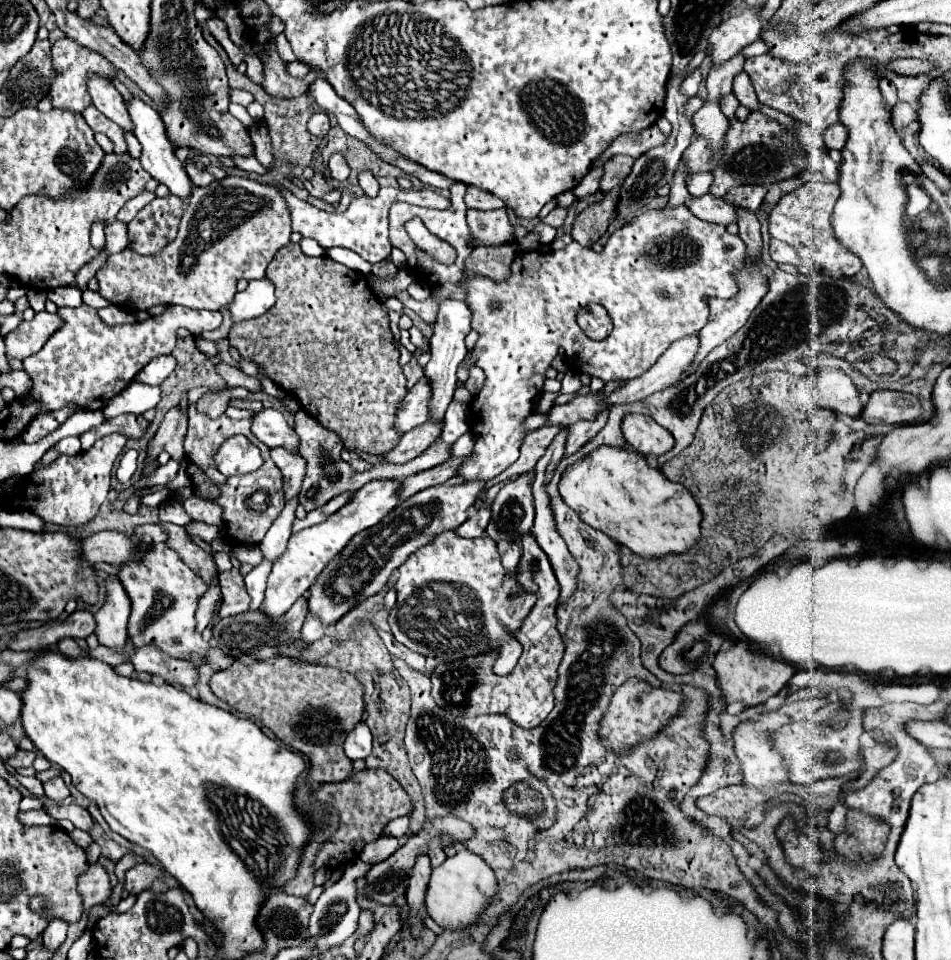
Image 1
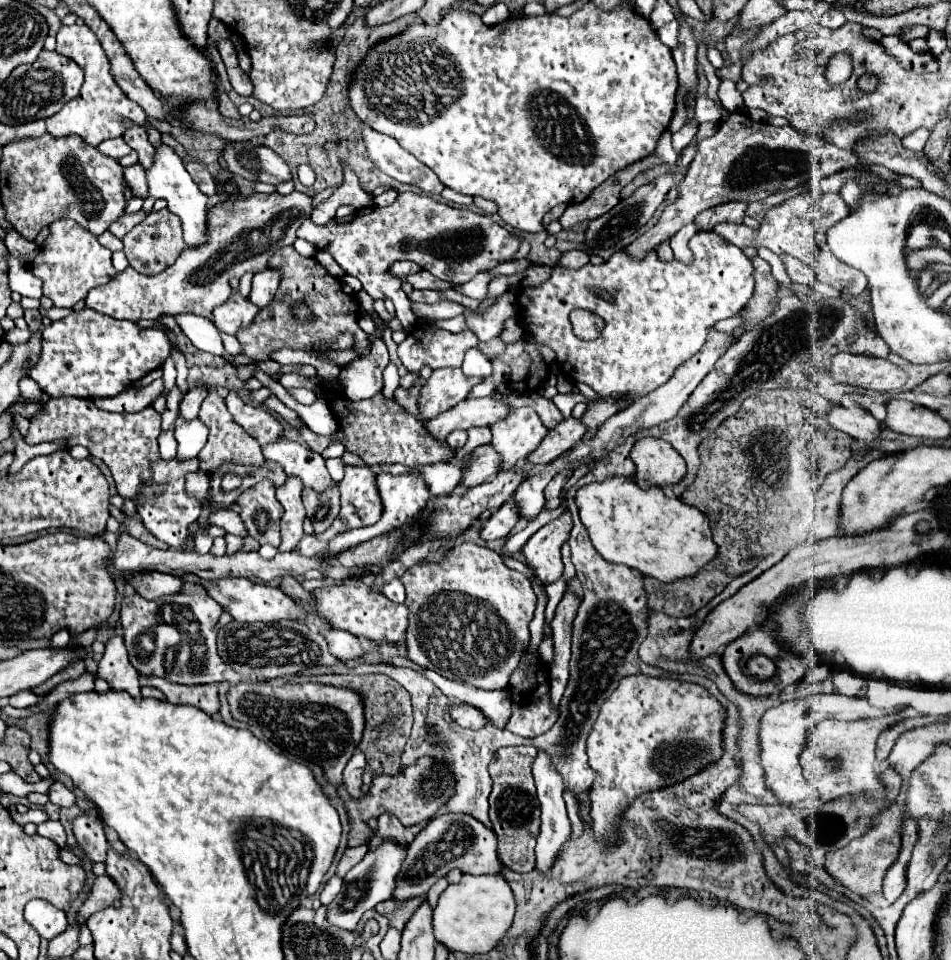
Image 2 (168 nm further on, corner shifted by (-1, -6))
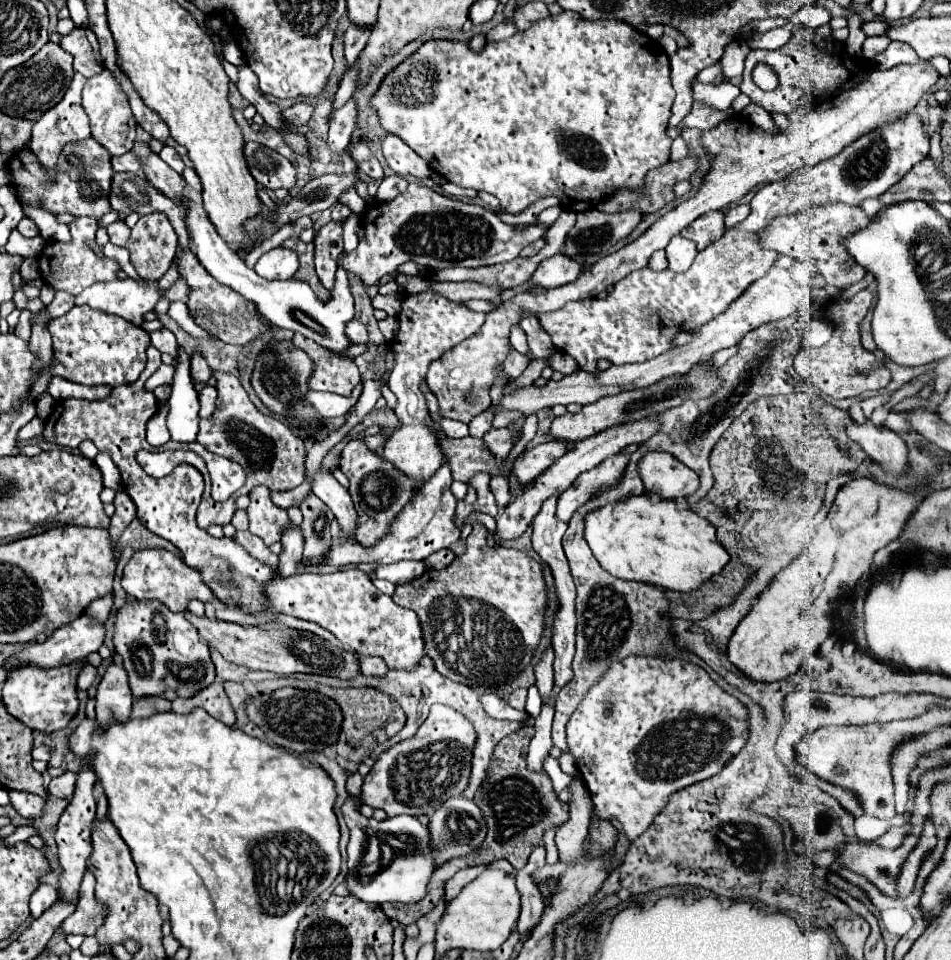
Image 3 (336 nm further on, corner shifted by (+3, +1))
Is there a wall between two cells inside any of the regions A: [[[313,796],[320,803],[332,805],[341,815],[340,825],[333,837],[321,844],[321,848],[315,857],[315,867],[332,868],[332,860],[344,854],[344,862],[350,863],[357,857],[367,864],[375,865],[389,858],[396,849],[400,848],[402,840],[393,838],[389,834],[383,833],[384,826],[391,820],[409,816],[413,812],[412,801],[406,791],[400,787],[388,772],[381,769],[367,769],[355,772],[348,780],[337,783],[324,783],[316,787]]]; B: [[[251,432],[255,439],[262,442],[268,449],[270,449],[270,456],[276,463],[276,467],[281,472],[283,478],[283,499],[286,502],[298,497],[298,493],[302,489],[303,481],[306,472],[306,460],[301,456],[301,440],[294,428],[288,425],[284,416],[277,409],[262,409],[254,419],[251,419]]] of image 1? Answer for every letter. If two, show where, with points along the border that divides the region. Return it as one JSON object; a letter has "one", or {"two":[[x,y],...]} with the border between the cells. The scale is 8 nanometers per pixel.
{"A":{"two":[[382,832],[374,841],[371,841],[359,852],[359,856]]},"B":{"two":[[270,449],[283,447],[288,452],[299,454]]}}

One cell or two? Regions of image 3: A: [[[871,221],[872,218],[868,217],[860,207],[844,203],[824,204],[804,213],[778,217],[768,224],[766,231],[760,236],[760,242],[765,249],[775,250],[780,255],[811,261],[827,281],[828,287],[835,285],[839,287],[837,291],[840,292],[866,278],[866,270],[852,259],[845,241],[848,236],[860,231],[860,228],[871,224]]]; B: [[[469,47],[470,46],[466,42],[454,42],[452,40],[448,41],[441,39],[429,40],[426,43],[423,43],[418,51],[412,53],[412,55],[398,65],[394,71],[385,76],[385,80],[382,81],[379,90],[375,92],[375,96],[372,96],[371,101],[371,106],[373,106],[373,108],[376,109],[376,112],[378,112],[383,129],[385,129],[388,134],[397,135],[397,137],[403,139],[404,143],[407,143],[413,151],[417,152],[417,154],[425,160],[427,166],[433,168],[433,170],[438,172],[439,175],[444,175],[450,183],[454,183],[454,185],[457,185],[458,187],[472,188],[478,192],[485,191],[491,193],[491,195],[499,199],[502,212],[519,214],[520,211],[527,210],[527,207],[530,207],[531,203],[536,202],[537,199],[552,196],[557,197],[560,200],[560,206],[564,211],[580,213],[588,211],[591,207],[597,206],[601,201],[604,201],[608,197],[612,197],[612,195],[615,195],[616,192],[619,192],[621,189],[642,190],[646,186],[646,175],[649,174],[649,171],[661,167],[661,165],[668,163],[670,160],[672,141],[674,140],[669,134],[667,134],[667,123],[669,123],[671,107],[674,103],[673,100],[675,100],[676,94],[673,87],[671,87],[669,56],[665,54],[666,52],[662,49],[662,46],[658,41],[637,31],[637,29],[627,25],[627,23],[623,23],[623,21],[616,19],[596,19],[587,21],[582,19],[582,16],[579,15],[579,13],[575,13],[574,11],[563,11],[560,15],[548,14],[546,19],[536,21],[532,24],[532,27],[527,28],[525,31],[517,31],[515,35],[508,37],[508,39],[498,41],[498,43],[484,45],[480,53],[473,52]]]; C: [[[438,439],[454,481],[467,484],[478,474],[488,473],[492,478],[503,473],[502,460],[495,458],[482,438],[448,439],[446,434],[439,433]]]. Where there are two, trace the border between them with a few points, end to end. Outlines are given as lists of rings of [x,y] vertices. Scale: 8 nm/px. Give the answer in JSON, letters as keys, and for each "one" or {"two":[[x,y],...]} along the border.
{"A":"one","B":"one","C":"one"}

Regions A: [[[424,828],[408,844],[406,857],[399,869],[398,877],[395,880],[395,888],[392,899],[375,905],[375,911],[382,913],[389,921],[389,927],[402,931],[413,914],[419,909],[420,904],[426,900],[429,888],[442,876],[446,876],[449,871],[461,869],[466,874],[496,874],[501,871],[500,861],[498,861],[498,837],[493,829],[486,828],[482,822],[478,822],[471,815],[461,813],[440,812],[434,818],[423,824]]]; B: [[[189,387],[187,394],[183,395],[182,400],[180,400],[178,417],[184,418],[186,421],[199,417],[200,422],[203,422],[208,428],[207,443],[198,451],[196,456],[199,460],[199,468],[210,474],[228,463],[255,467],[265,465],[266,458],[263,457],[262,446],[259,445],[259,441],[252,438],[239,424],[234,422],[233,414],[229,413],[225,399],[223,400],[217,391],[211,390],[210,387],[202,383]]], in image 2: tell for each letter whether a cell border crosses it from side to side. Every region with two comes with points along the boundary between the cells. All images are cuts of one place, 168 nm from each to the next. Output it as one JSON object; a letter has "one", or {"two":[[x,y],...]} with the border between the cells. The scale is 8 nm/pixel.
{"A":{"two":[[425,896],[416,895],[404,900],[392,899]]},"B":{"two":[[210,389],[200,403],[197,412],[198,416]]}}

